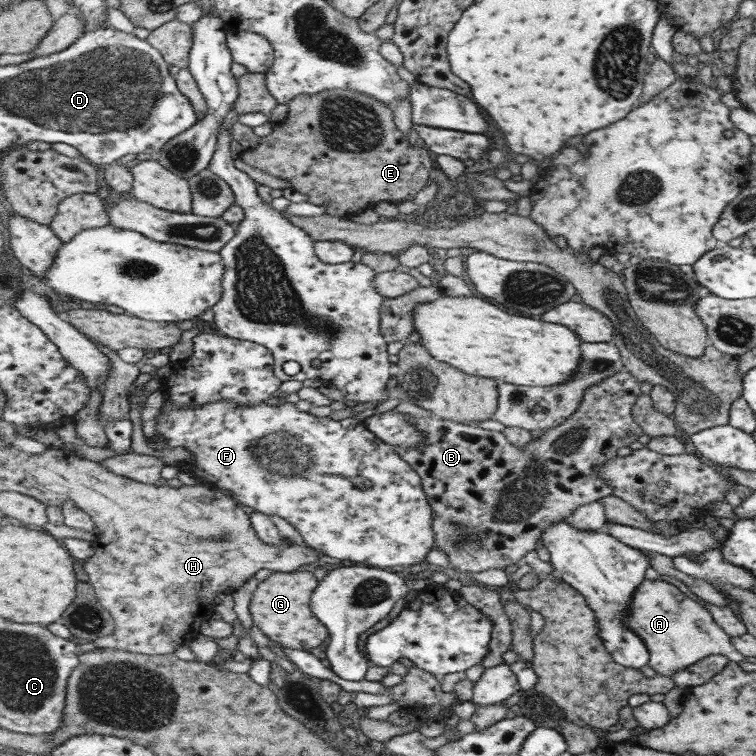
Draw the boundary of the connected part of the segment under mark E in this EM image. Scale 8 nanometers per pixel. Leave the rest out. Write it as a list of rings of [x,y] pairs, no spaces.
[[[337,89],[313,95],[303,94],[296,97],[287,106],[288,116],[285,120],[282,123],[273,125],[273,132],[268,137],[262,138],[262,142],[259,143],[258,147],[243,150],[239,158],[241,158],[244,163],[258,168],[263,172],[286,179],[290,182],[291,188],[294,191],[308,197],[310,204],[323,206],[325,202],[332,200],[331,205],[326,207],[327,213],[333,216],[351,217],[358,210],[371,209],[377,202],[397,204],[413,201],[415,200],[415,194],[421,193],[421,191],[425,189],[425,186],[428,185],[429,178],[431,178],[431,168],[433,168],[433,162],[431,162],[431,160],[433,160],[433,158],[431,158],[432,152],[429,152],[429,148],[420,141],[414,145],[411,144],[409,138],[407,138],[403,132],[399,132],[399,128],[397,128],[397,124],[395,124],[395,120],[393,120],[393,108],[384,104],[381,100],[372,98],[367,94],[361,94],[357,90]]]

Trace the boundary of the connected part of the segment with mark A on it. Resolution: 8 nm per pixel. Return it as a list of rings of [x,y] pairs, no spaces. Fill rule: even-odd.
[[[644,581],[633,594],[633,601],[629,605],[629,614],[626,614],[623,620],[630,627],[630,630],[633,630],[643,640],[649,654],[647,665],[656,674],[670,678],[670,674],[674,674],[674,672],[678,672],[686,668],[687,665],[693,664],[704,656],[711,654],[721,654],[734,663],[745,661],[744,656],[731,646],[729,636],[717,624],[713,623],[709,612],[698,605],[697,602],[687,599],[679,591],[679,588],[671,584]]]

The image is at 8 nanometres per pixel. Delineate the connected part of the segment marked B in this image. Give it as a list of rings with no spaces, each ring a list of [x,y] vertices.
[[[623,370],[613,373],[606,380],[599,381],[595,385],[591,385],[591,388],[587,388],[586,394],[583,396],[582,404],[579,406],[580,410],[575,412],[574,416],[571,416],[569,421],[565,421],[562,425],[555,426],[553,429],[547,429],[545,434],[541,434],[536,439],[531,439],[525,446],[517,446],[506,437],[504,431],[485,430],[485,428],[476,427],[475,425],[468,425],[465,423],[458,423],[457,421],[432,417],[415,417],[408,416],[409,421],[413,421],[425,435],[425,442],[418,449],[407,449],[405,446],[395,446],[395,451],[401,455],[407,462],[410,462],[414,469],[418,471],[419,476],[423,478],[423,489],[426,490],[427,497],[430,498],[431,507],[435,511],[435,520],[433,520],[433,526],[435,531],[436,546],[449,558],[449,563],[454,566],[456,572],[464,574],[479,574],[485,570],[495,569],[512,569],[521,558],[532,550],[535,551],[541,545],[542,534],[545,534],[546,530],[551,528],[551,525],[555,525],[557,521],[565,521],[579,508],[581,505],[587,504],[599,498],[606,497],[607,495],[613,495],[614,490],[607,481],[603,481],[603,478],[598,476],[598,472],[595,466],[603,464],[613,460],[617,456],[617,450],[619,448],[625,448],[629,446],[631,442],[635,442],[641,434],[643,434],[642,427],[634,421],[633,408],[637,403],[641,390],[639,389],[638,379],[634,377],[629,371]]]

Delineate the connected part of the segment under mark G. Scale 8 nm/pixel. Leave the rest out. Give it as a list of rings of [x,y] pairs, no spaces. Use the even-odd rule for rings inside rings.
[[[311,572],[272,573],[271,578],[259,584],[250,603],[254,624],[272,643],[295,650],[315,652],[317,646],[330,636],[327,626],[311,612],[311,596],[317,586],[319,582]]]

